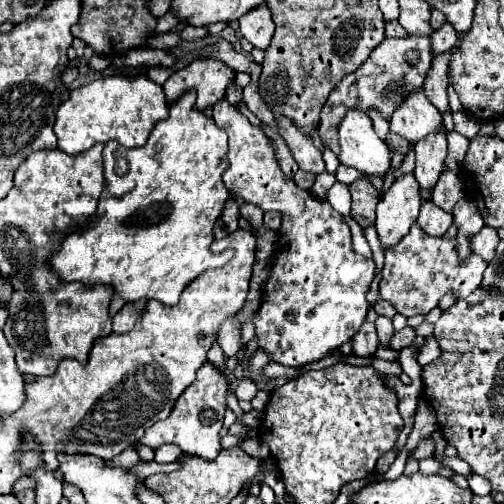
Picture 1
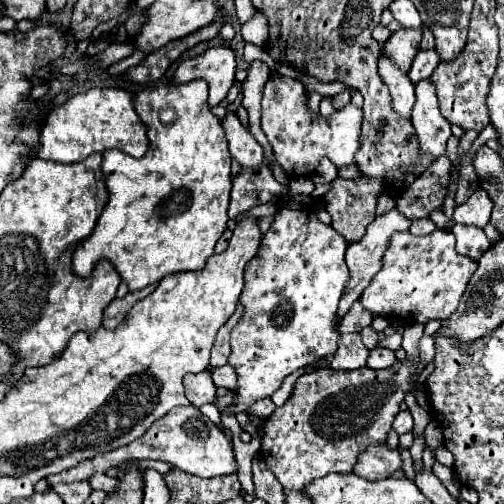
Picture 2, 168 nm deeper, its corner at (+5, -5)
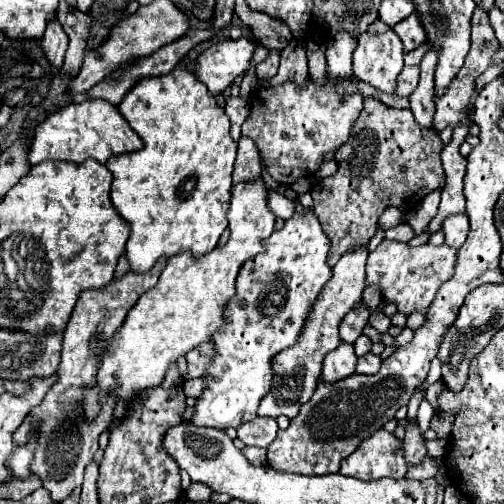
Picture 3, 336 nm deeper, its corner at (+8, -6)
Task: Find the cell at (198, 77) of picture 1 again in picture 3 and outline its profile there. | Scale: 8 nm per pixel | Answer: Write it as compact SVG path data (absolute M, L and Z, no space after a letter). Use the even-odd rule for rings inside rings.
M250 37L214 43L198 55L194 73L208 87L208 91L218 97L238 75L248 71L254 47L256 43Z

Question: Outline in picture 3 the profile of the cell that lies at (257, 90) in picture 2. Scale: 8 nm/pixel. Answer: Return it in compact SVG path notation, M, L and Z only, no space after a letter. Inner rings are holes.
M268 189L268 207L280 219L290 219L294 215L294 201L272 189Z

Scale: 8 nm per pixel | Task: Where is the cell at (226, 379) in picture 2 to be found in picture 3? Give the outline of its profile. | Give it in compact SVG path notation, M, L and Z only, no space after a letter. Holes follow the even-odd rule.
M200 377L200 379L188 379L184 383L184 391L186 391L188 397L198 397L202 393L202 389L204 389L204 377Z

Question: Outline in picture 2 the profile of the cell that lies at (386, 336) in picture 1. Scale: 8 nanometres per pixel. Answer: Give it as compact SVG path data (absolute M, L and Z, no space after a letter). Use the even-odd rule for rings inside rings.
M371 326L363 328L359 334L361 334L361 338L363 338L363 344L365 344L369 350L377 346L377 342L379 342L379 334L377 334L377 332L375 332Z

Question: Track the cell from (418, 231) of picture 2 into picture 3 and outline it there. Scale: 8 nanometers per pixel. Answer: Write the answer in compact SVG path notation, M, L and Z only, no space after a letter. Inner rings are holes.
M400 223L400 225L386 231L386 239L396 239L396 241L408 243L412 237L414 237L414 229L408 223Z

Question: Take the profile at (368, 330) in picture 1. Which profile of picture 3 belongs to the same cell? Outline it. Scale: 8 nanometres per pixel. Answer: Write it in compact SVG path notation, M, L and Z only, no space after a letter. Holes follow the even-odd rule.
M342 341L334 351L330 351L324 357L322 381L334 383L334 381L346 379L348 375L352 375L356 371L356 363L358 363L358 357L354 353L352 343L344 343Z

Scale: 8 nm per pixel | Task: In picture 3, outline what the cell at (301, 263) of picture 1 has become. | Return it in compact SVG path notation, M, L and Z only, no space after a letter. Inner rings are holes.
M312 211L294 213L282 229L264 241L266 251L242 265L236 295L226 307L226 325L214 335L218 353L204 373L208 383L190 419L194 425L226 429L256 417L260 399L272 389L274 355L296 345L308 319L308 309L312 309L324 283L332 277L328 265L330 240L316 227L320 227L320 221Z

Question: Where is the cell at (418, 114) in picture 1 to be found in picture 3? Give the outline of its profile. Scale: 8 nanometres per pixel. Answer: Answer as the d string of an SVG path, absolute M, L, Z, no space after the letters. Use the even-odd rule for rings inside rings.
M394 29L380 34L364 32L359 35L352 55L353 75L382 93L394 95L398 71L404 67L402 59L402 41Z

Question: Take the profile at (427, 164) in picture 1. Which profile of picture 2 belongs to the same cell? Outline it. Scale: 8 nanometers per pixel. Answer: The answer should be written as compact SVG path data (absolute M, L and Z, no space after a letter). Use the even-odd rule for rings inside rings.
M429 78L417 82L415 96L417 102L411 112L411 122L419 136L419 148L421 152L429 152L439 158L445 152L447 140L451 136L451 124L439 112L435 86Z

